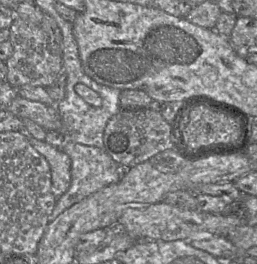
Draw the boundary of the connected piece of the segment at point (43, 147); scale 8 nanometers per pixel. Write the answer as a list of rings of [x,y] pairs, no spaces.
[[[26,135],[32,146],[47,160],[51,171],[52,193],[59,198],[71,184],[70,157],[63,150],[48,144],[45,140]]]

